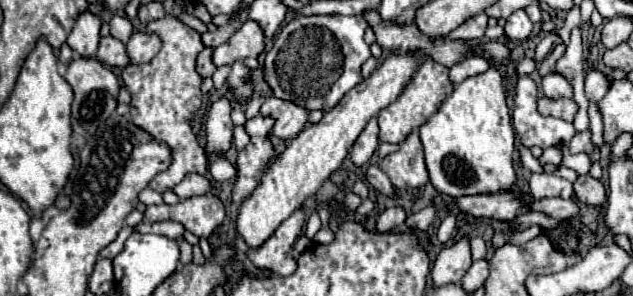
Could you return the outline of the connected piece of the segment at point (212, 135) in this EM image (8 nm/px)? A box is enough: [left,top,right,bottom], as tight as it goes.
[206,97,232,155]

